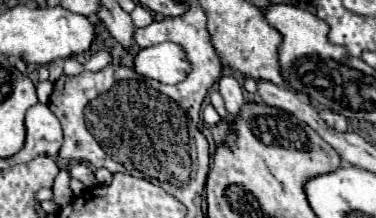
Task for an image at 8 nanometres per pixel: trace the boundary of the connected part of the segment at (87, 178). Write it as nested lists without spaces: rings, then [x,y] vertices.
[[[74,163],[70,167],[70,175],[78,181],[82,181],[86,187],[94,187],[96,185],[96,177],[94,177],[94,171],[86,165],[86,163]]]

